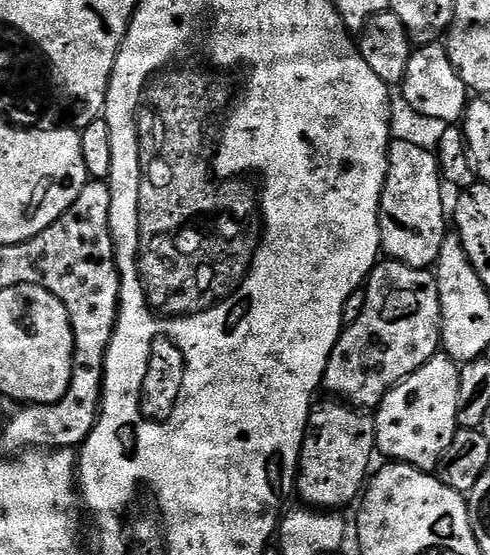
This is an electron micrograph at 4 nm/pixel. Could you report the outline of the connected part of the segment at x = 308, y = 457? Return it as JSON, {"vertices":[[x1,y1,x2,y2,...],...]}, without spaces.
{"vertices":[[327,401,331,402,316,405,307,421,307,439,303,442,303,457,299,460,297,494,307,501,304,503,308,507,339,512,355,497,356,501,368,485,373,470,371,457,377,454,375,419,346,401]]}

